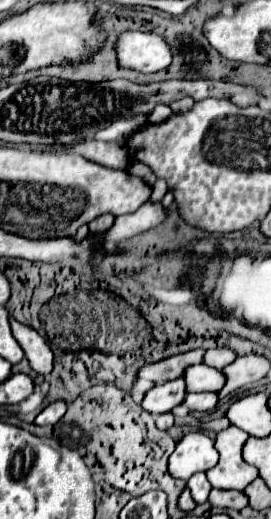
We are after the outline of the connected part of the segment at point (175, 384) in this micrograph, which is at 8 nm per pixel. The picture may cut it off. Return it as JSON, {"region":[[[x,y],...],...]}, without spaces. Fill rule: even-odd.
{"region":[[[182,378],[154,386],[152,390],[146,392],[144,400],[142,400],[142,408],[152,412],[152,414],[162,414],[162,412],[170,412],[176,404],[180,404],[186,396],[186,384]]]}

